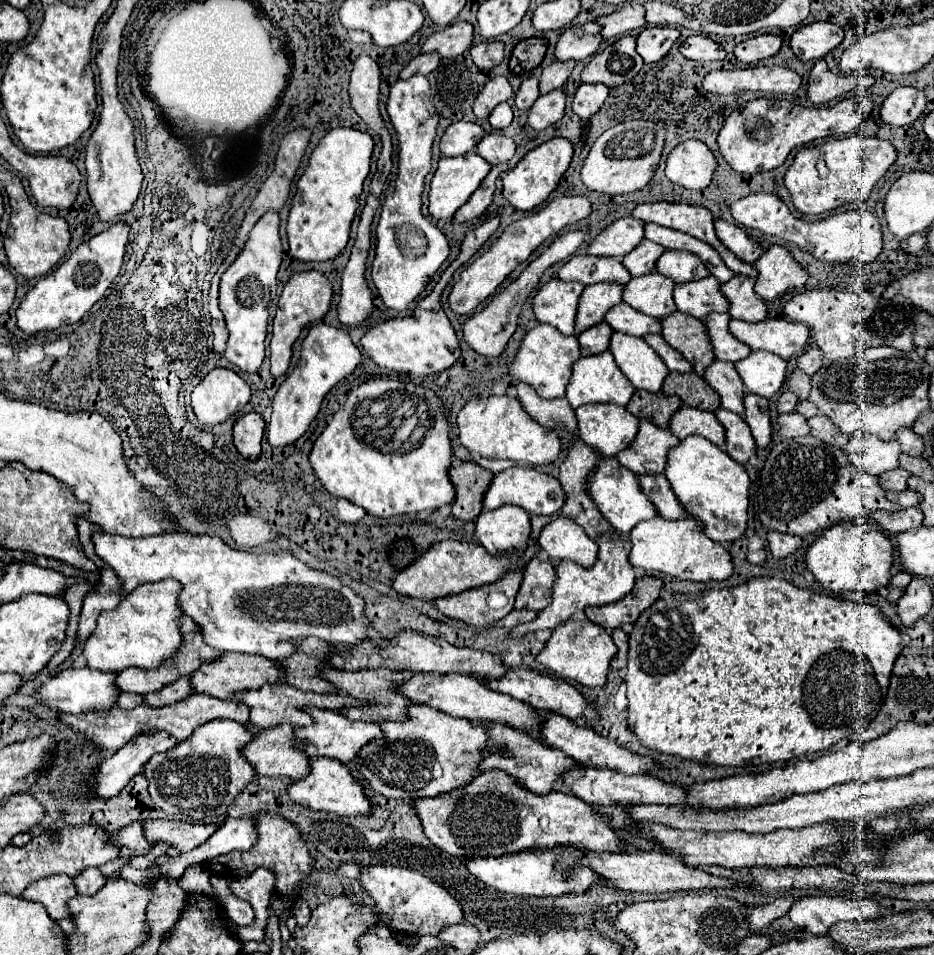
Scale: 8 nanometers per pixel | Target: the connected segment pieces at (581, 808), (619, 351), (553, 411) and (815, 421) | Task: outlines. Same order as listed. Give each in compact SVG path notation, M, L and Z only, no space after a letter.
M486 770L466 788L434 798L420 798L414 802L414 808L430 842L464 860L470 860L472 856L502 856L534 846L552 848L556 844L574 844L594 852L630 852L630 846L620 842L606 814L596 812L574 794L534 794L502 770Z
M614 332L610 340L610 352L636 390L660 392L664 378L670 372L666 364L656 356L656 352L644 344L642 338Z
M518 384L516 390L518 390L518 400L522 402L524 410L536 422L540 422L546 428L554 428L554 430L562 428L562 424L564 424L564 430L568 432L568 436L562 436L562 442L566 446L570 442L572 432L576 432L576 416L574 416L574 410L570 408L568 400L566 398L544 400L536 394L534 388L528 388L526 384Z
M822 414L810 418L808 424L812 426L812 436L820 438L820 440L826 442L826 444L834 444L834 446L838 446L838 448L844 448L844 444L848 442L848 436L844 436L838 428L834 428L832 420L828 420L828 418L822 416Z

